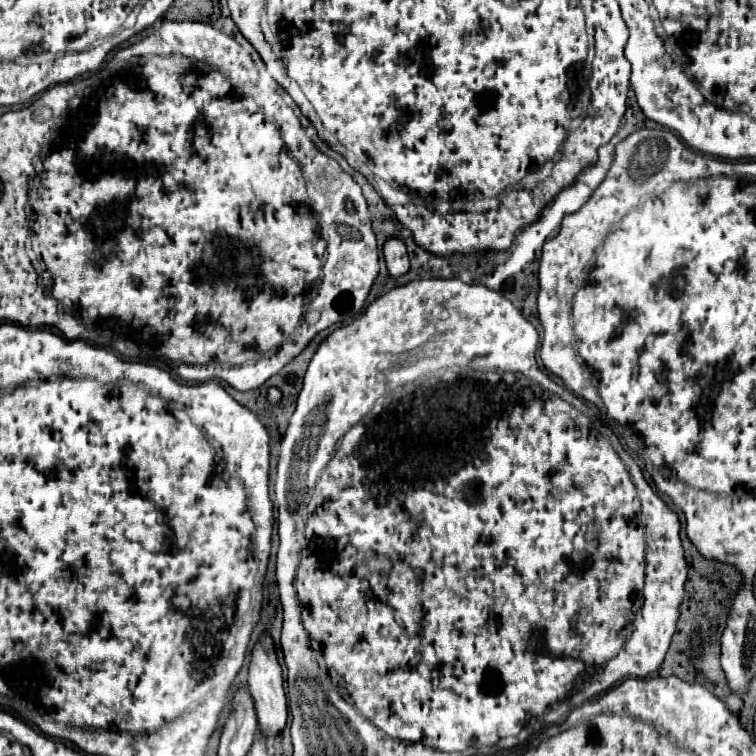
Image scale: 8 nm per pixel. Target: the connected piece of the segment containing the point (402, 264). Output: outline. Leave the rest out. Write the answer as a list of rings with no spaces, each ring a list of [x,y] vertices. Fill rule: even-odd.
[[[400,238],[386,240],[386,244],[384,244],[384,260],[386,260],[390,276],[394,276],[394,278],[404,276],[410,270],[408,252],[406,252],[406,246],[404,246],[404,242]]]

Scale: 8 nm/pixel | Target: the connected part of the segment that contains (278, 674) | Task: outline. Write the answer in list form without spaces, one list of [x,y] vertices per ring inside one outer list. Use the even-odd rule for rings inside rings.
[[[264,634],[258,640],[258,644],[254,646],[254,650],[252,650],[250,672],[248,672],[248,690],[250,690],[252,700],[254,700],[254,710],[256,710],[256,716],[258,716],[258,728],[262,732],[262,736],[264,738],[280,736],[282,730],[284,730],[284,726],[286,726],[288,704],[286,704],[286,694],[284,694],[282,668],[278,664],[274,642],[272,642],[270,634]]]

